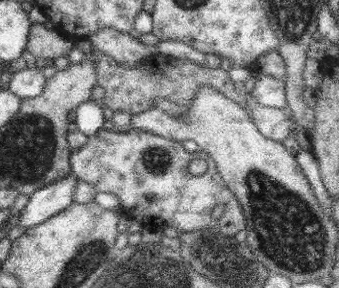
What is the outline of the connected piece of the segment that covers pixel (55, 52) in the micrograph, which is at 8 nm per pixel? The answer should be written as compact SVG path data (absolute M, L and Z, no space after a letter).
M33 23L30 26L29 44L26 52L30 52L34 58L56 59L68 57L70 49L74 47L73 42L64 38L54 30L46 30L43 25Z

